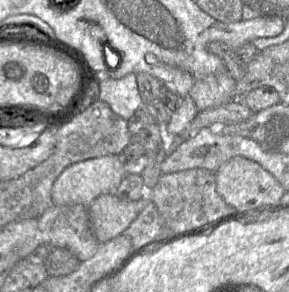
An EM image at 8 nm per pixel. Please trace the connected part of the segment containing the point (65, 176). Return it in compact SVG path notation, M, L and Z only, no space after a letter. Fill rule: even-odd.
M122 154L107 155L80 161L68 166L56 179L52 187L53 203L58 206L81 204L88 207L97 197L112 194L128 173L143 170L143 157L136 161L125 161Z

